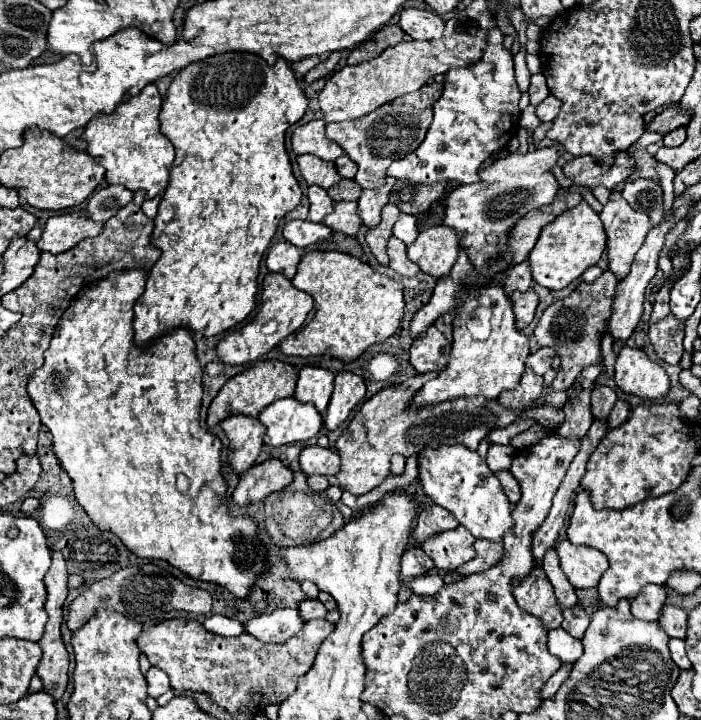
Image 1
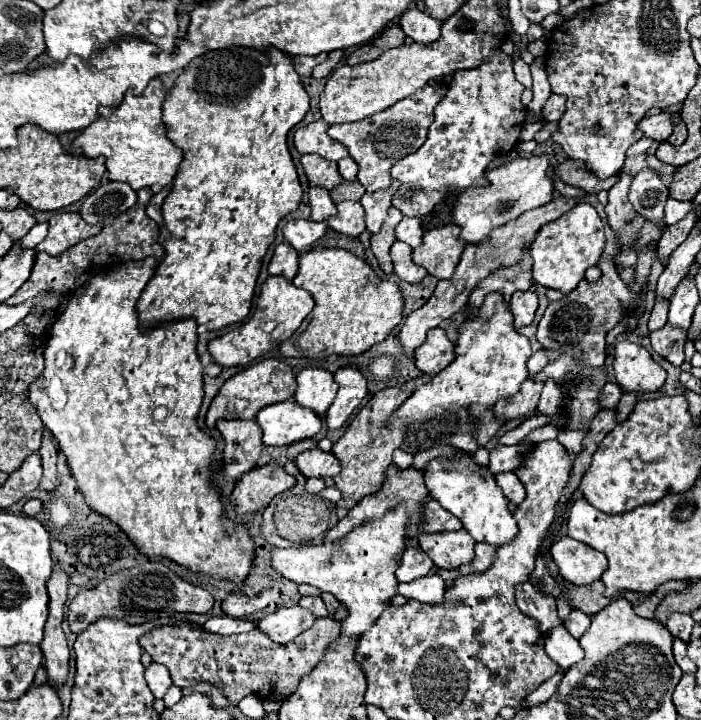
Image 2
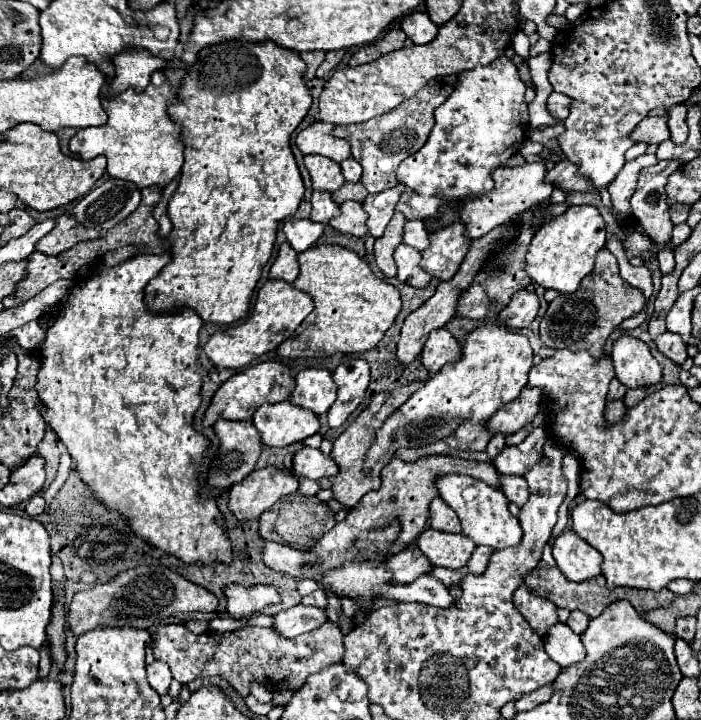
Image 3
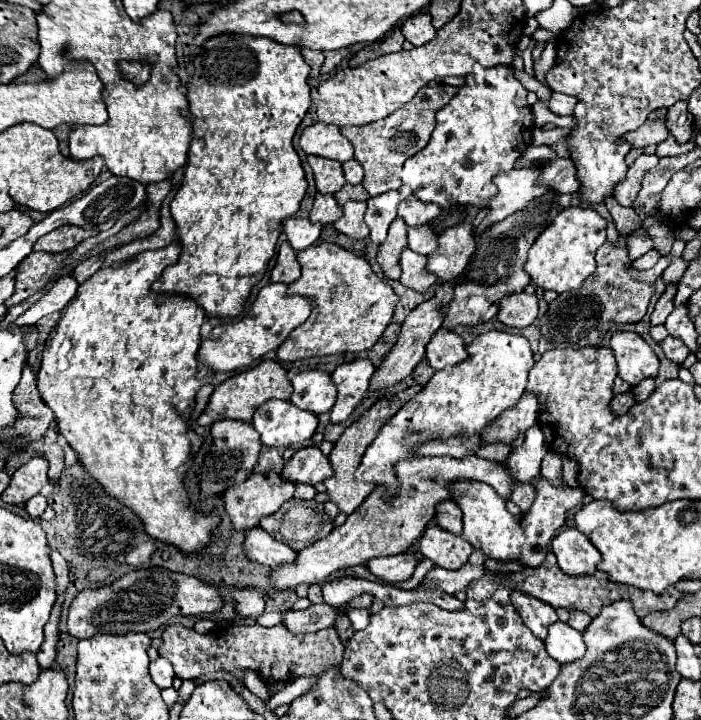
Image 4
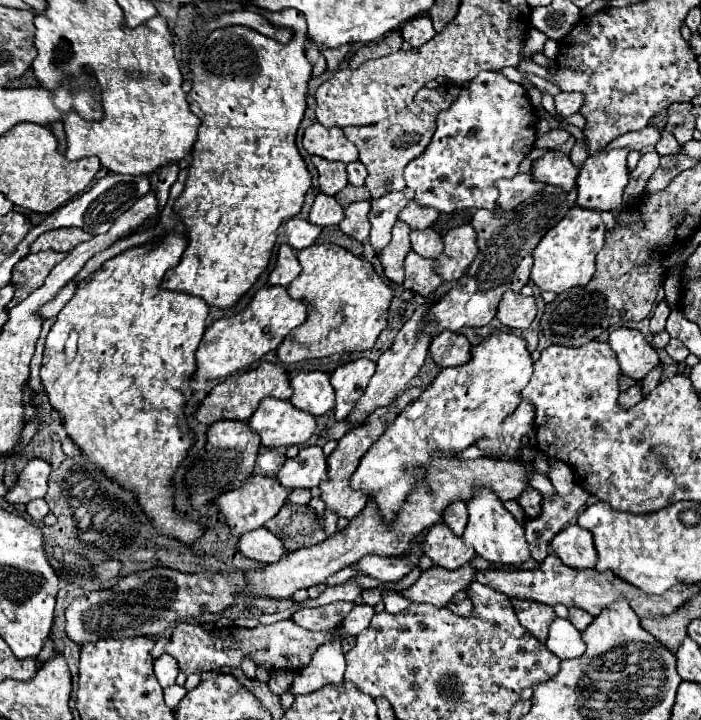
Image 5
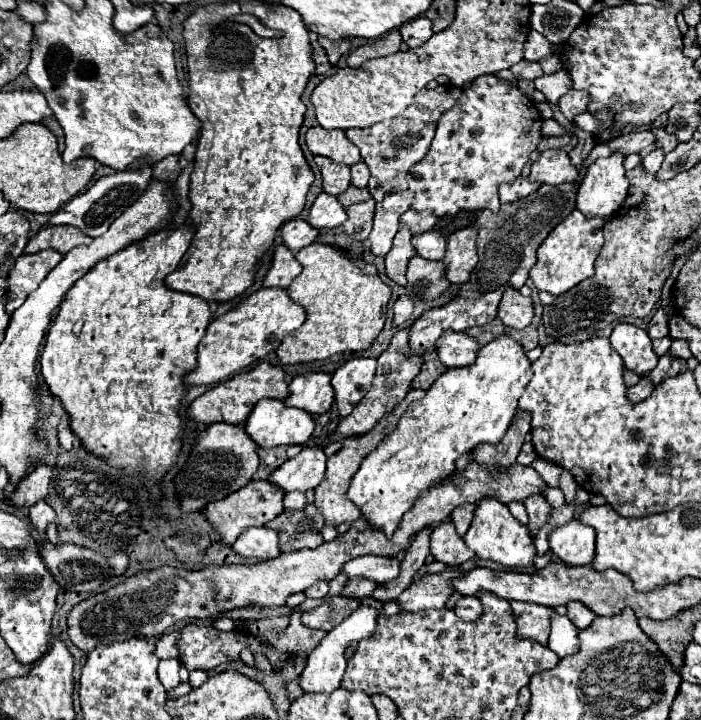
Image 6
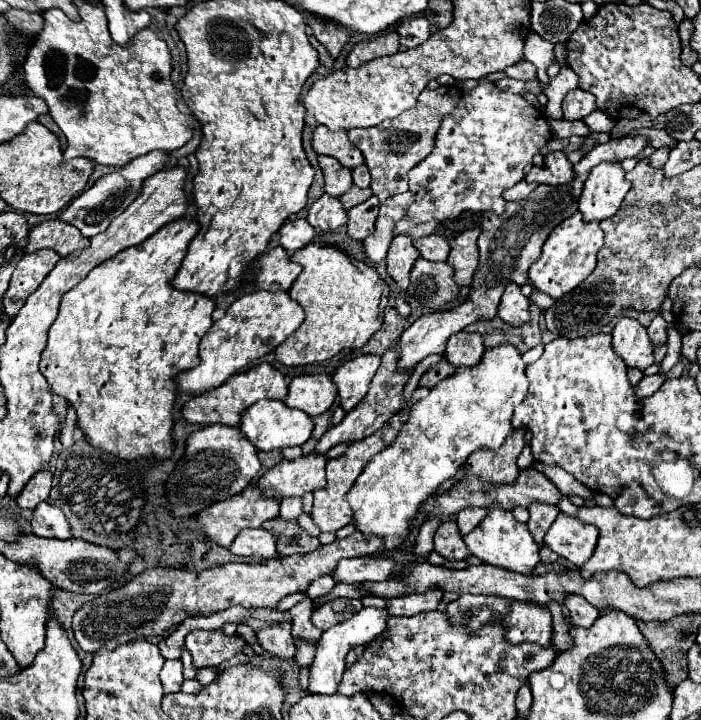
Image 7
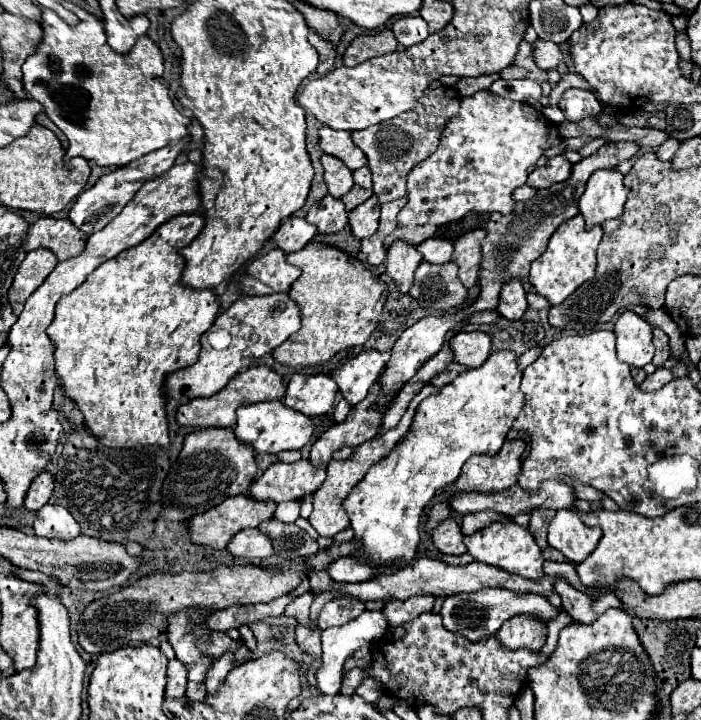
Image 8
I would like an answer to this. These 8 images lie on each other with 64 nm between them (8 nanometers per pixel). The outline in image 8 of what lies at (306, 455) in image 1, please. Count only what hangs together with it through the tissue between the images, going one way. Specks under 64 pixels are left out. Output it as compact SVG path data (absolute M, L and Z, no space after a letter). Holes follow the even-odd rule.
M310 460L292 464L272 464L252 486L250 496L258 500L272 500L276 504L286 500L302 500L306 494L316 492L326 480L326 466L314 466Z

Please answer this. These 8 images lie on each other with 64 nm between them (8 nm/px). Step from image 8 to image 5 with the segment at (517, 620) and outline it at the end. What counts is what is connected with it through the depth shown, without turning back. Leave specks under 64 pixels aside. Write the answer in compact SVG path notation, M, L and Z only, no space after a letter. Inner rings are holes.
M512 598L512 606L516 610L520 624L528 632L532 632L540 642L546 642L548 626L556 618L554 610L548 608L548 604L540 604L540 602L532 602L532 600L520 600L520 598Z

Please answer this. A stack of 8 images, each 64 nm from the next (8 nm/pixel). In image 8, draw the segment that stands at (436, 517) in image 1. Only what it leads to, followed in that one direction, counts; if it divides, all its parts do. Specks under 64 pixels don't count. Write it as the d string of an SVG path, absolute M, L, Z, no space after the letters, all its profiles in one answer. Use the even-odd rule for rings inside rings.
M484 510L484 512L470 512L470 514L464 514L462 516L462 534L472 534L472 532L478 532L480 528L484 528L486 524L494 522L494 520L500 520L500 522L506 522L506 518L498 512L492 512L492 510Z

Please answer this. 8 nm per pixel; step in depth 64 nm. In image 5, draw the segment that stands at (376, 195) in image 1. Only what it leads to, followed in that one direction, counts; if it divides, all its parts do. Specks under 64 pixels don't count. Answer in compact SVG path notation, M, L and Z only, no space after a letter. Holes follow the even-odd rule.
M388 192L378 200L370 200L370 244L376 252L380 252L388 244L390 230L398 220L398 212L404 208L404 204L408 204L408 200L408 192Z

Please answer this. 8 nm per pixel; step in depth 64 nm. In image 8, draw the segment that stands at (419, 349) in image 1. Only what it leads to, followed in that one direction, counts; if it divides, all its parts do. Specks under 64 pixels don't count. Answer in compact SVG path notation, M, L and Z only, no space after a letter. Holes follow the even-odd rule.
M462 330L450 340L450 348L454 354L454 362L466 368L476 368L484 364L484 360L492 352L492 340L484 332L464 332Z

